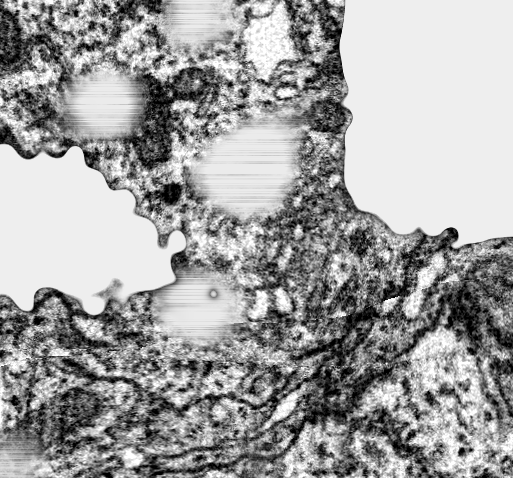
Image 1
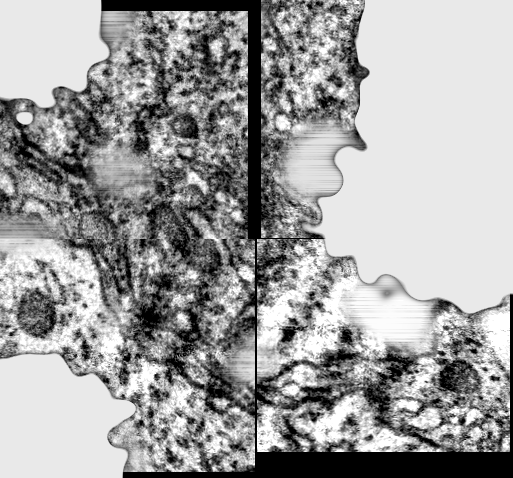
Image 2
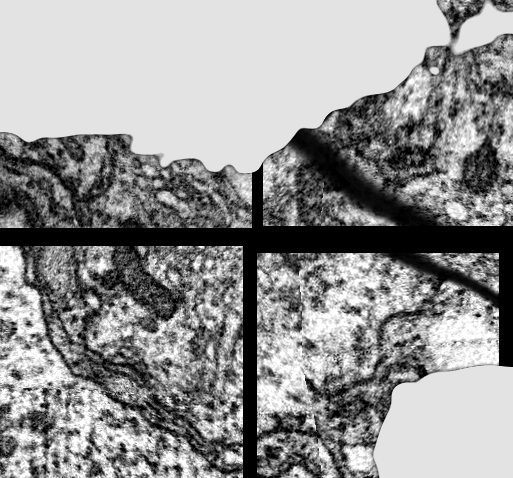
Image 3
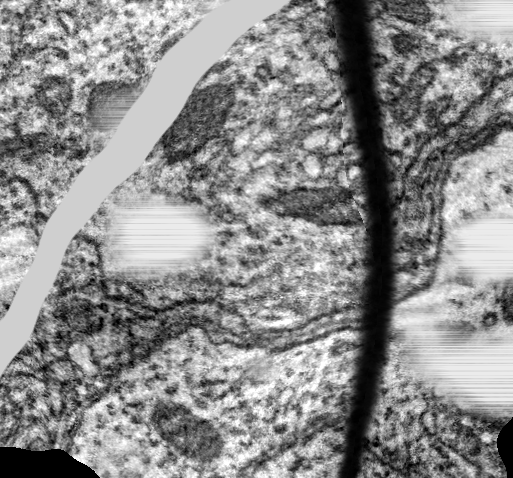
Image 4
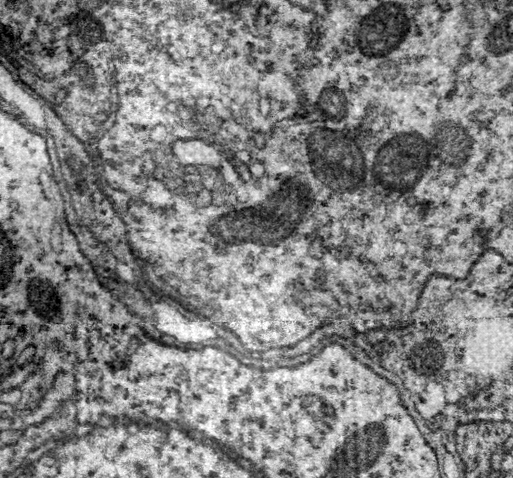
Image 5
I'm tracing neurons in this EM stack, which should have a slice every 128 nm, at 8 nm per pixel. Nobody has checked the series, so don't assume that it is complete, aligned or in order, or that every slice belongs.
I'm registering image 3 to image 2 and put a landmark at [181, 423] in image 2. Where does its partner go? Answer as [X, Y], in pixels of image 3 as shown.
[132, 460]

